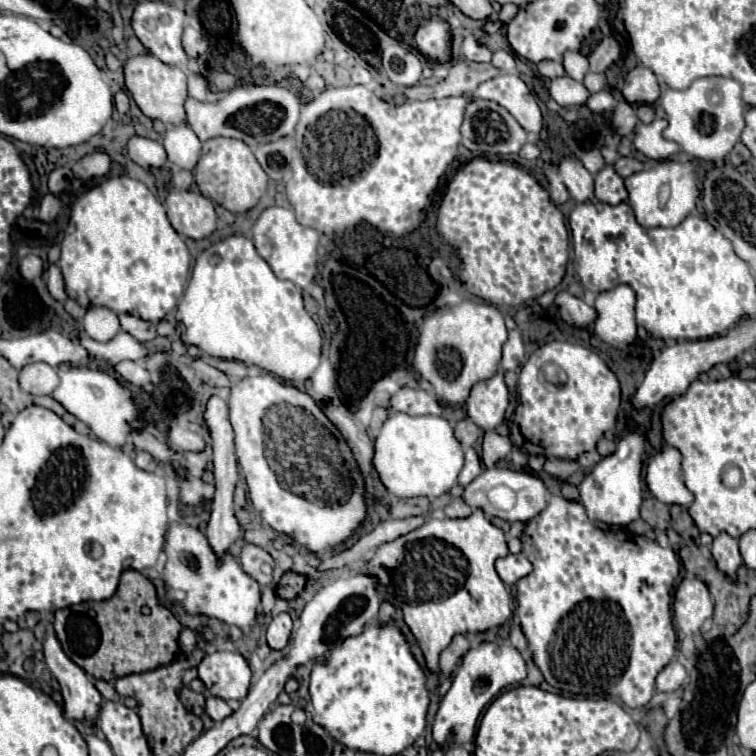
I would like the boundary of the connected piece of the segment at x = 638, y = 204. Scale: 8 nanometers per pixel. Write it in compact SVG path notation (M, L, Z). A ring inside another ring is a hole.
M659 161L649 171L639 171L625 179L625 187L629 191L629 205L635 211L635 219L643 227L675 227L679 225L693 209L699 197L699 189L695 183L695 167L691 163L677 161ZM661 185L669 185L669 199L661 207L659 189Z

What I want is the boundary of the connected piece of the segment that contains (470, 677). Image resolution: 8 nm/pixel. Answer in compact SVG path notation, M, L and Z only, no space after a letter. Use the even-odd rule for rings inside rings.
M483 641L479 647L471 647L465 653L461 665L457 667L449 691L441 699L441 705L435 715L435 723L433 723L433 739L439 745L445 745L449 741L471 743L475 739L477 723L479 723L483 709L503 689L507 689L515 683L521 683L525 677L527 677L527 663L513 645Z

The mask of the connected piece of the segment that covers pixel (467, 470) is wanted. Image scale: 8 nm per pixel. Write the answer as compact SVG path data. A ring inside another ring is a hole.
M467 447L465 449L465 465L463 465L463 471L459 473L459 485L469 485L479 473L483 471L481 467L481 459L479 459L479 453L475 447Z

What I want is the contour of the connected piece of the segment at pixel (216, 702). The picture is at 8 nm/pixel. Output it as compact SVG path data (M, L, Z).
M213 695L207 697L207 707L205 707L205 711L207 711L207 715L209 715L213 721L223 721L225 717L229 717L229 715L233 713L233 709L231 709L223 699L213 697Z

